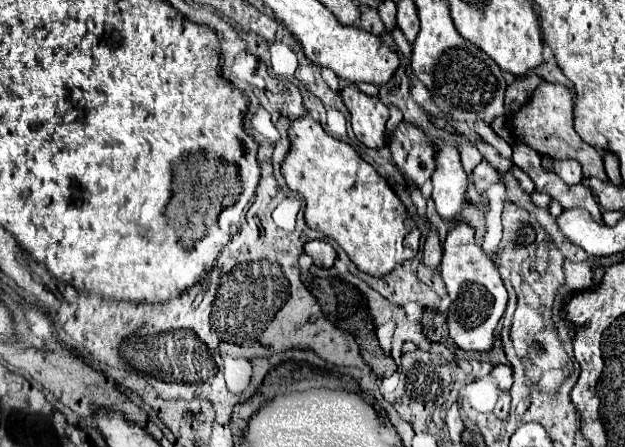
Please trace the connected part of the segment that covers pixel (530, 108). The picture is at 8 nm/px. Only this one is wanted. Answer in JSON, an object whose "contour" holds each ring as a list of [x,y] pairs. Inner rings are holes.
{"contour":[[[542,82],[534,90],[530,100],[512,116],[508,126],[510,126],[514,136],[522,138],[538,154],[546,154],[554,160],[566,160],[566,158],[578,160],[582,166],[584,178],[596,176],[600,180],[608,180],[608,176],[604,172],[602,154],[596,148],[588,146],[584,140],[580,140],[580,136],[572,128],[572,120],[574,120],[574,96],[572,96],[572,92],[564,84]]]}

